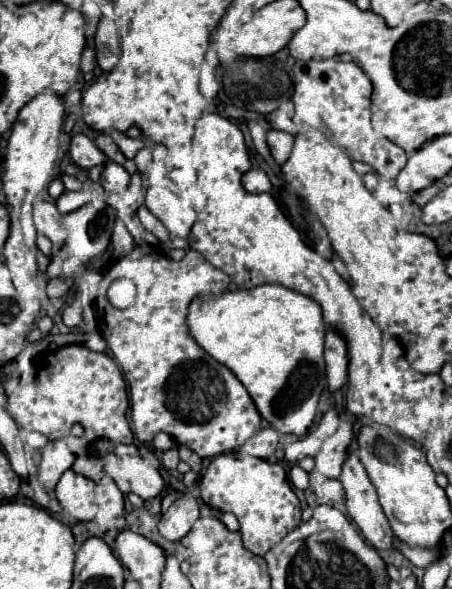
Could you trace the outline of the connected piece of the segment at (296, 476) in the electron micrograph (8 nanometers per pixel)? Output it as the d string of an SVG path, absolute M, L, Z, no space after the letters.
M293 466L293 468L291 468L289 480L291 480L291 484L293 484L295 488L299 488L299 490L307 490L307 486L309 486L309 476L307 476L299 466Z

